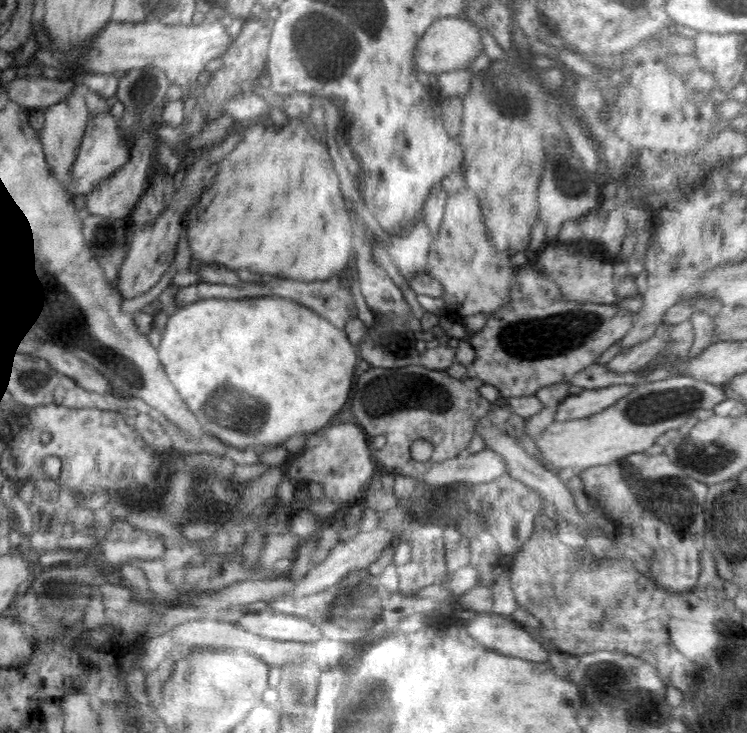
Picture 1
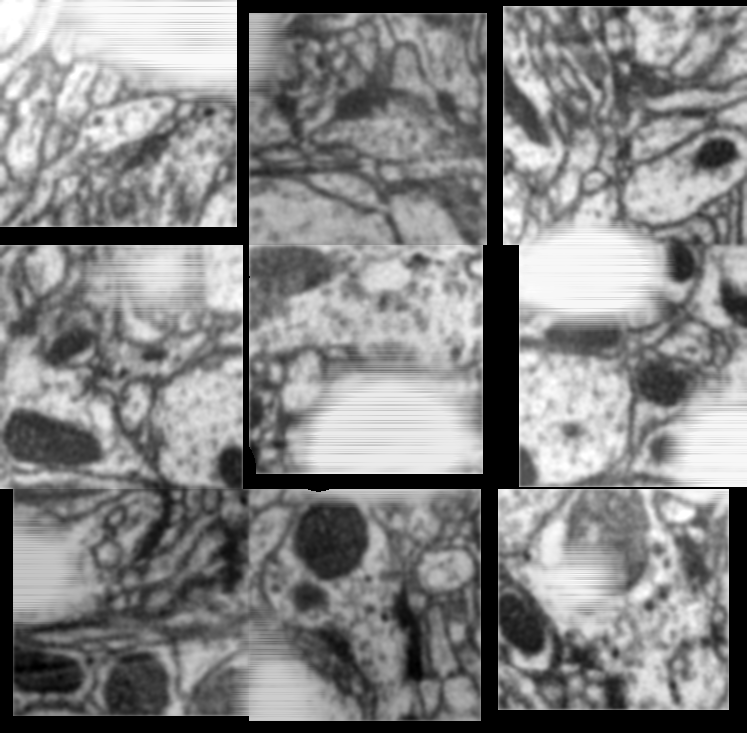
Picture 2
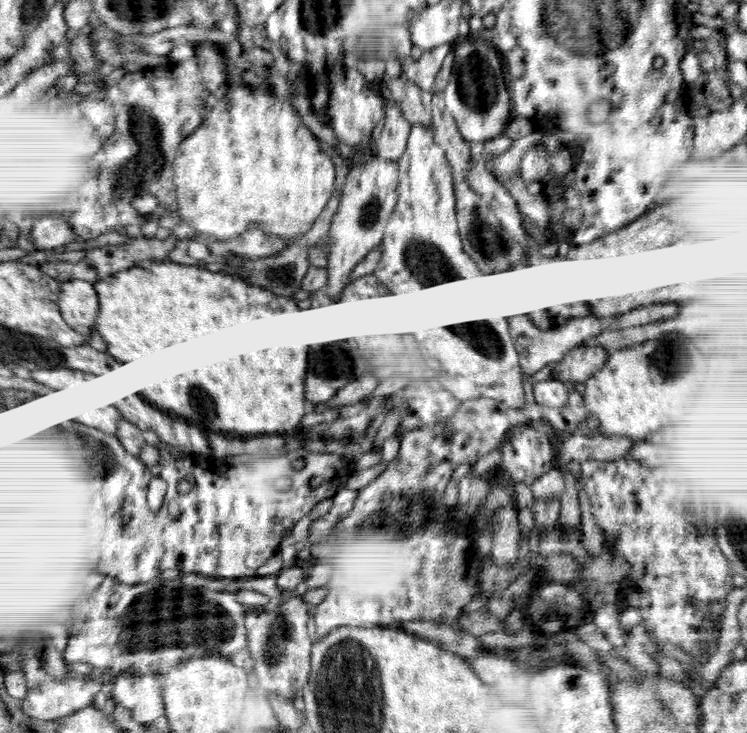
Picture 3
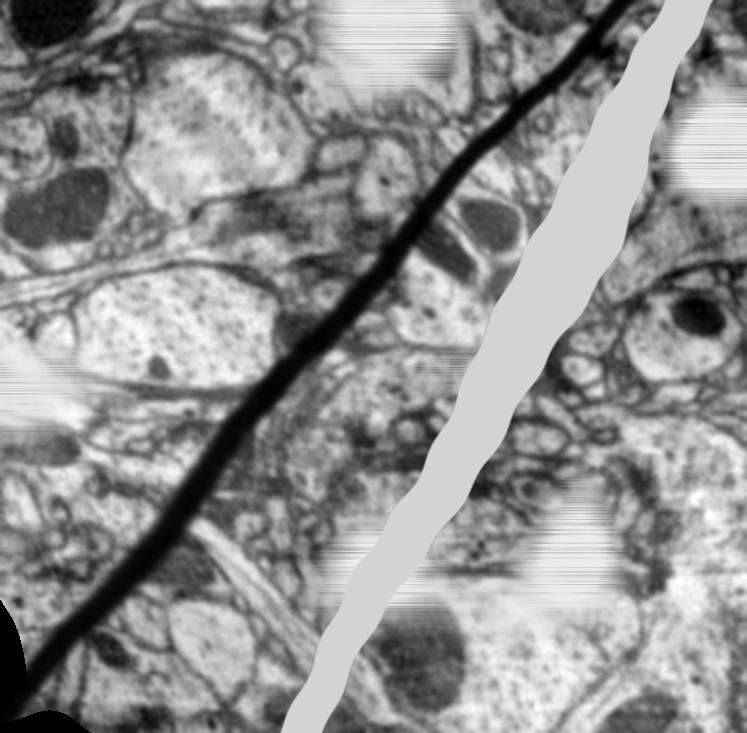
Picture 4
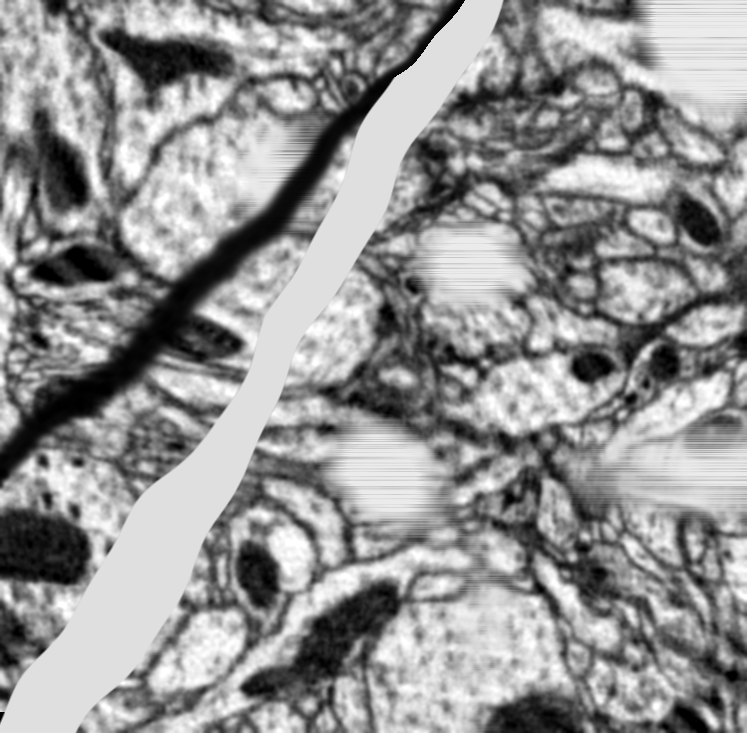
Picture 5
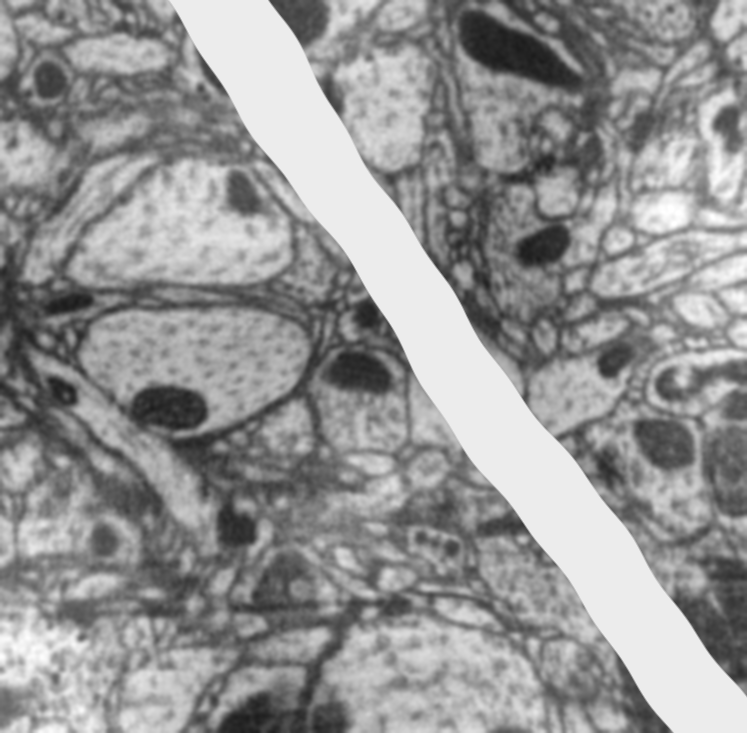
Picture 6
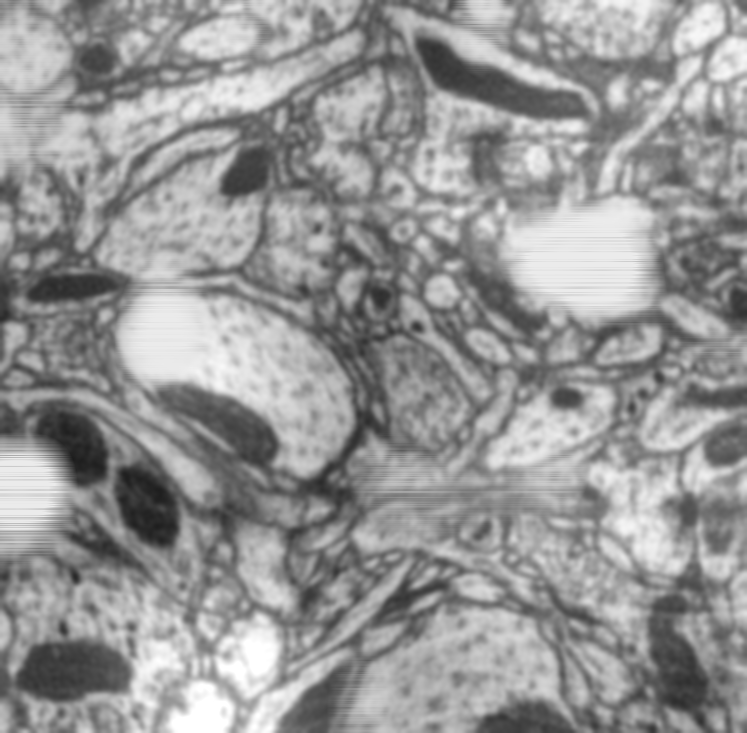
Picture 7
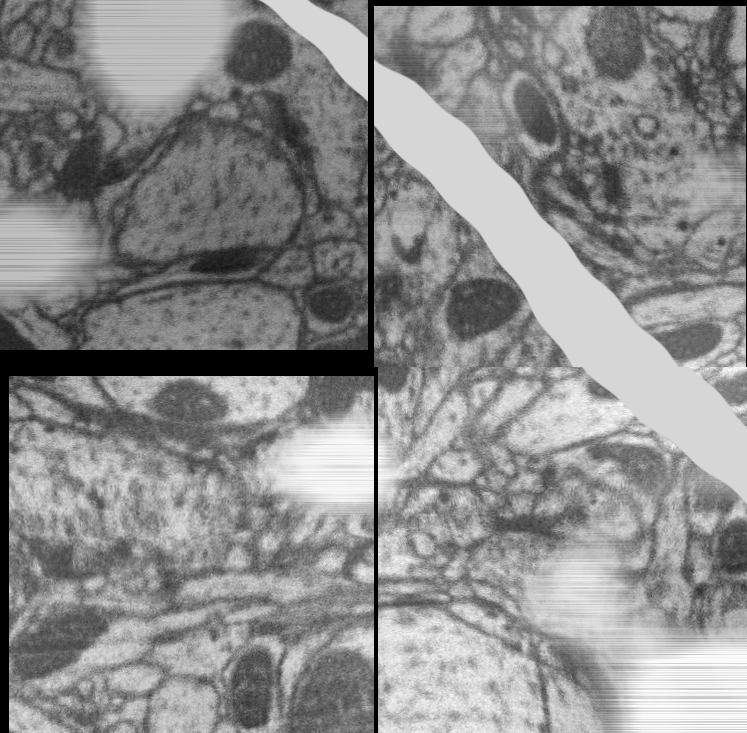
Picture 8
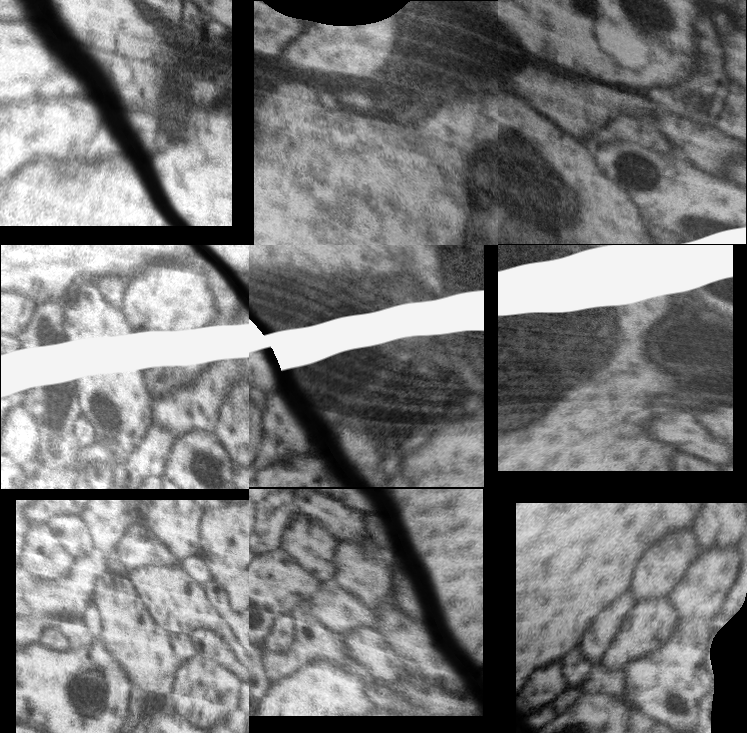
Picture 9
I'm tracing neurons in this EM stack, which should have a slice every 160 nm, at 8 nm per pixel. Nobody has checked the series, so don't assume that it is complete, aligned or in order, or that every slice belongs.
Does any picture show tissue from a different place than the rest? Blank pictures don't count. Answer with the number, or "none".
9

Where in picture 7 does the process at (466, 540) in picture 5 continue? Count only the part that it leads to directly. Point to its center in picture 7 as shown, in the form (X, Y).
(474, 586)

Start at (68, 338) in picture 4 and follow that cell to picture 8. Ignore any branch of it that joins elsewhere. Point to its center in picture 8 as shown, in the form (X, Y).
(58, 299)

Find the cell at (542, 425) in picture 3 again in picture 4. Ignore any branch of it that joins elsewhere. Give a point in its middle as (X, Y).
(536, 439)

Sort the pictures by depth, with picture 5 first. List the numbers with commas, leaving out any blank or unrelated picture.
5, 7, 6, 1, 8, 2, 3, 4

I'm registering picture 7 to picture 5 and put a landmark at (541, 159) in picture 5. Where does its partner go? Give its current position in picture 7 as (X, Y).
(482, 199)

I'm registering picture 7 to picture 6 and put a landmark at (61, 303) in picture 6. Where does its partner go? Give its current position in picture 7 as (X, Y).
(103, 283)

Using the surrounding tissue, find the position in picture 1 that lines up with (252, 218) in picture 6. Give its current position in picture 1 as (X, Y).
(311, 206)

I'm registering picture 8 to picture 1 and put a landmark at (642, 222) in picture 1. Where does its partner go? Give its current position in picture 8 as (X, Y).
(614, 170)

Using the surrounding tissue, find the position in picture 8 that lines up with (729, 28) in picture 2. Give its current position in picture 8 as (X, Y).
(733, 234)

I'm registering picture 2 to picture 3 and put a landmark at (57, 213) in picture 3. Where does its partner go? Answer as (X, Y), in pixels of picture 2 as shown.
(114, 318)

